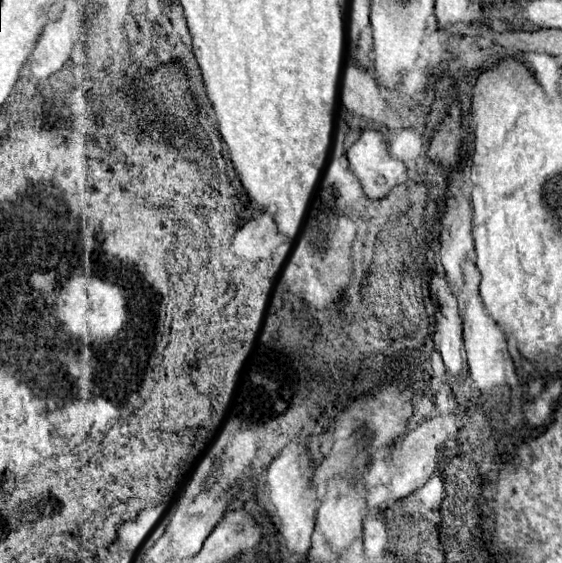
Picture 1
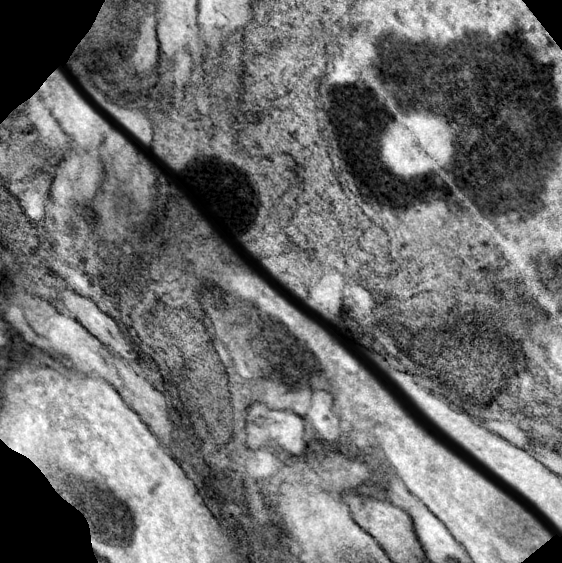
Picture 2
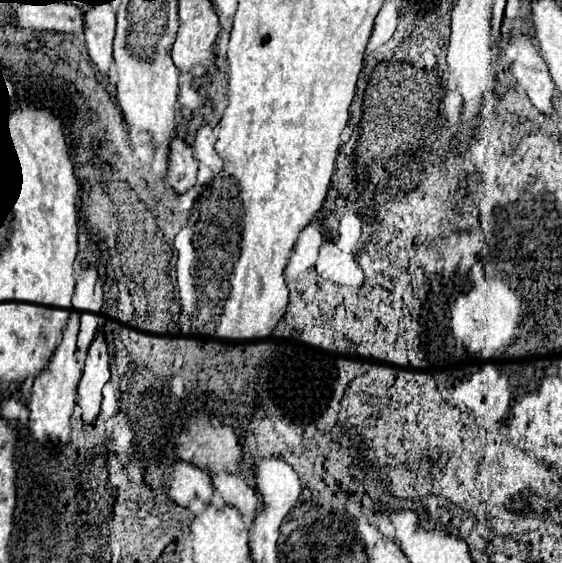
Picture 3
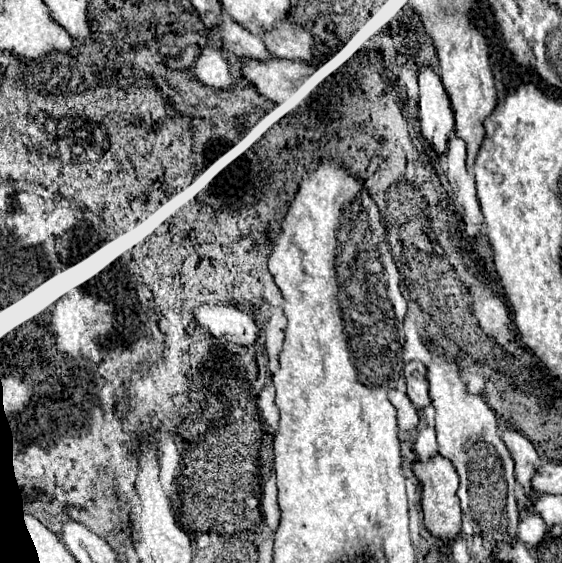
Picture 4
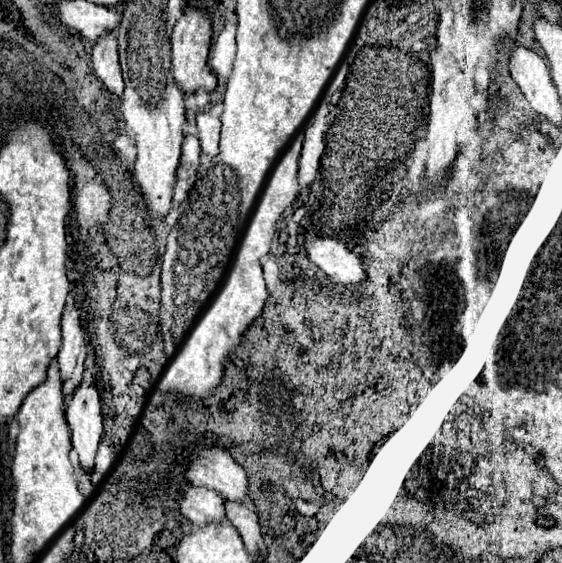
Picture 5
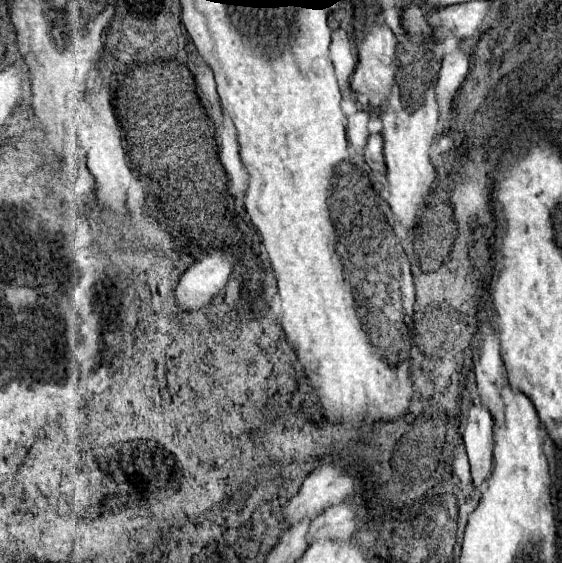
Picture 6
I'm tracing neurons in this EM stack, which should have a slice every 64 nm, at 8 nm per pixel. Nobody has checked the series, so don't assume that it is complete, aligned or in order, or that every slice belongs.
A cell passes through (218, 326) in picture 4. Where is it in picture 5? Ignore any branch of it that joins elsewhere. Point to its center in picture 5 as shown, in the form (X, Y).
(335, 260)

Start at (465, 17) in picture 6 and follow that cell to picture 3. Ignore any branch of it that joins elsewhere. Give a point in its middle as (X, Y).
(50, 16)

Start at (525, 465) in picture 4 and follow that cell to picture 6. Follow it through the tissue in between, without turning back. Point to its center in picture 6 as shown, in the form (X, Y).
(453, 68)

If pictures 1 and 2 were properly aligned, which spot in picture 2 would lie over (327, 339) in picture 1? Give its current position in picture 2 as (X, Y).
(209, 256)

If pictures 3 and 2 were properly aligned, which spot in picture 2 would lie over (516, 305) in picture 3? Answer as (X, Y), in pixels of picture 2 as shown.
(451, 131)

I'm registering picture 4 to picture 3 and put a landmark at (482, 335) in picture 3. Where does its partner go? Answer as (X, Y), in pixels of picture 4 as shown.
(82, 307)

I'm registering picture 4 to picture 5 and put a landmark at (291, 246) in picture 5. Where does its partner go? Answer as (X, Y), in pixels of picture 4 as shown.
(262, 316)

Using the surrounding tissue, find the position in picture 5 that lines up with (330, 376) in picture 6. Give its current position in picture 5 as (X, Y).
(212, 364)

